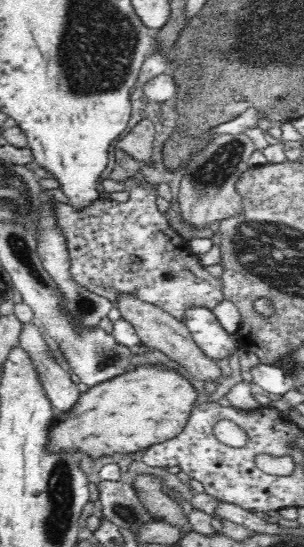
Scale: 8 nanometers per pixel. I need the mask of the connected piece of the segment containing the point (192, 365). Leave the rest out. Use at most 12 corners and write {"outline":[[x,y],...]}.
{"outline":[[120,293],[114,307],[141,344],[195,380],[223,377],[190,329],[158,306]]}

